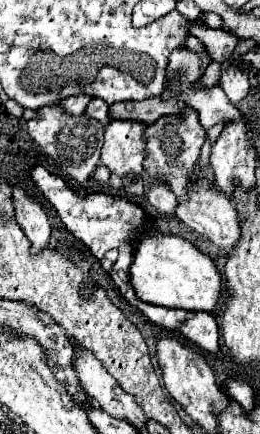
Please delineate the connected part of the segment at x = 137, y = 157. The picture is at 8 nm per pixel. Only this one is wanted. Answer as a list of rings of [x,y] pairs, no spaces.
[[[113,119],[105,129],[101,163],[115,175],[143,171],[145,125],[131,119]]]

